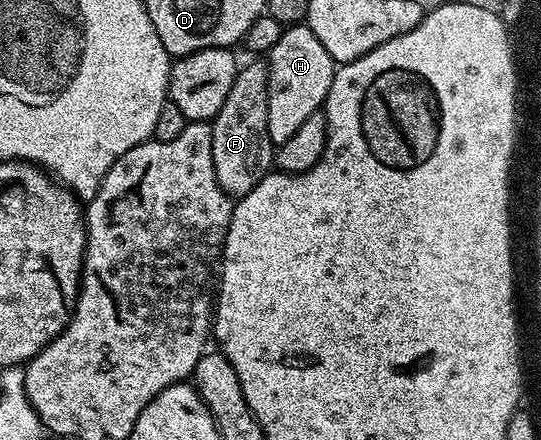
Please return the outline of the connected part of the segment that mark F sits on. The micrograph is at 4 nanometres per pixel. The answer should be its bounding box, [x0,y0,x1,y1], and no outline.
[210,58,276,197]

